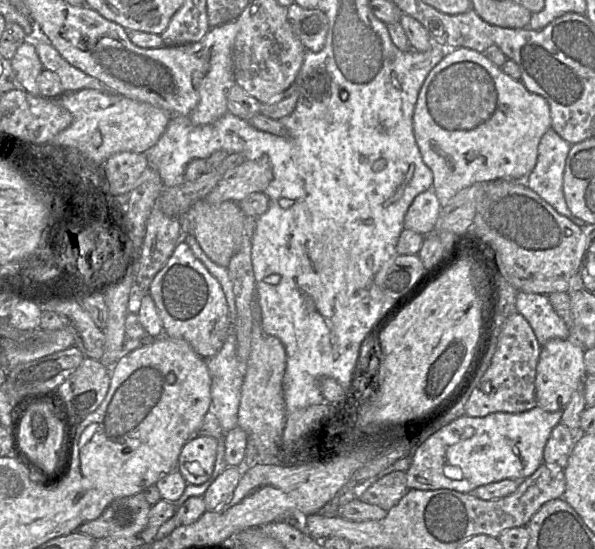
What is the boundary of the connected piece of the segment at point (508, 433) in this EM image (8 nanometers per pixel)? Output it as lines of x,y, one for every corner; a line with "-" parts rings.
536,406
521,413
495,412
485,417
460,416
417,446
412,463
406,472
407,486
409,489
451,489
469,493
479,486
504,479
525,479
544,463
545,445
554,427
561,422
562,413
548,412

